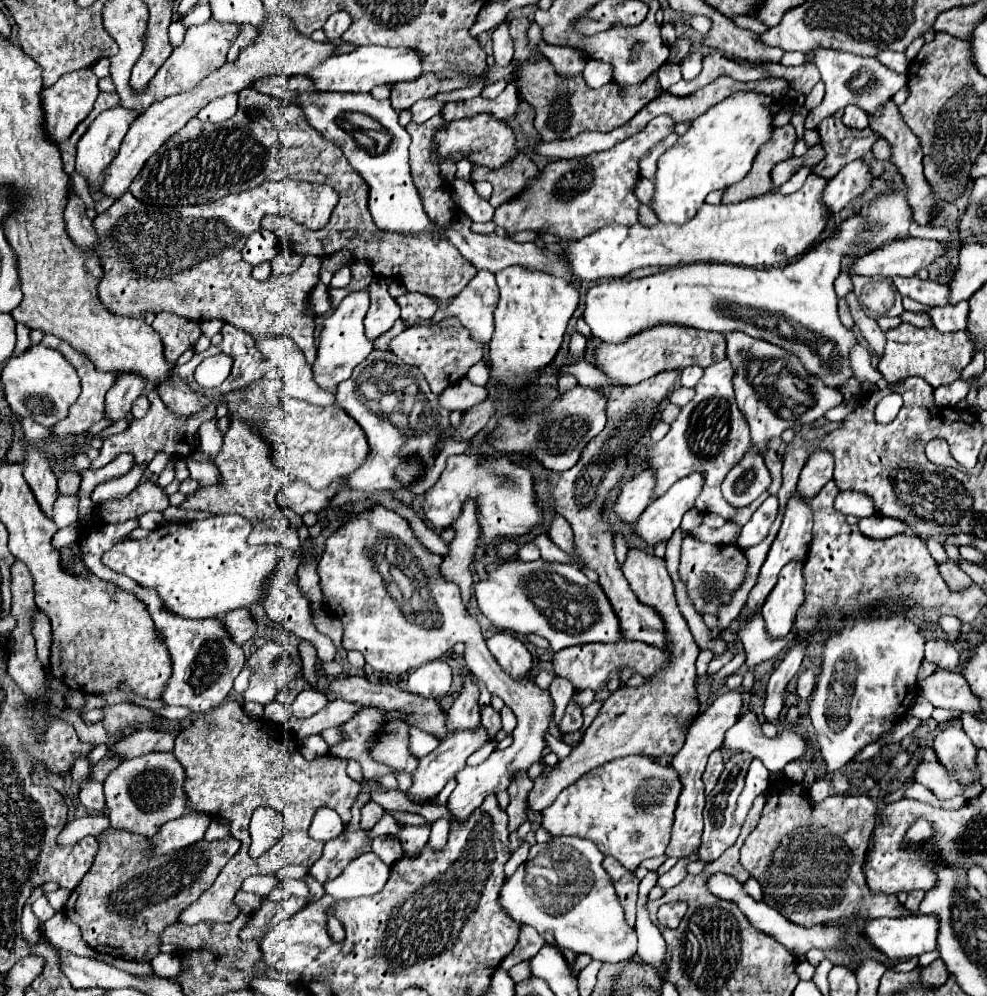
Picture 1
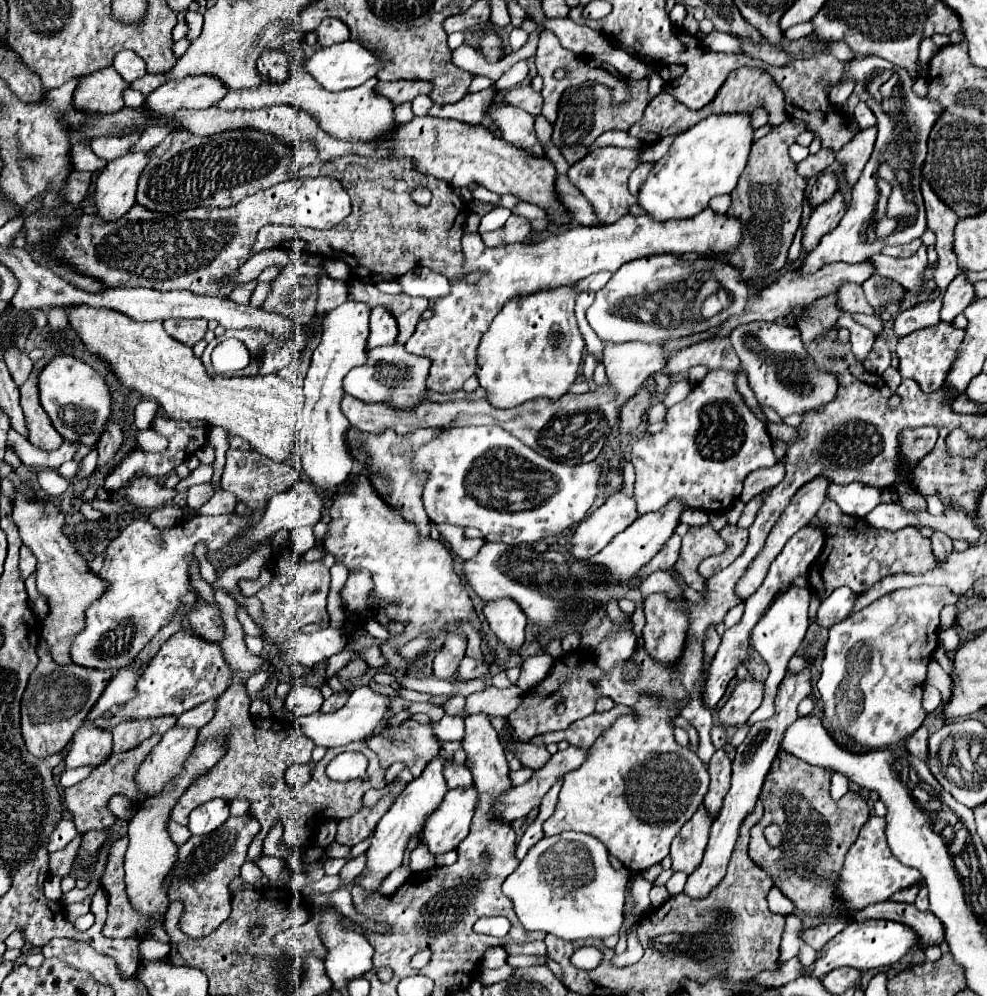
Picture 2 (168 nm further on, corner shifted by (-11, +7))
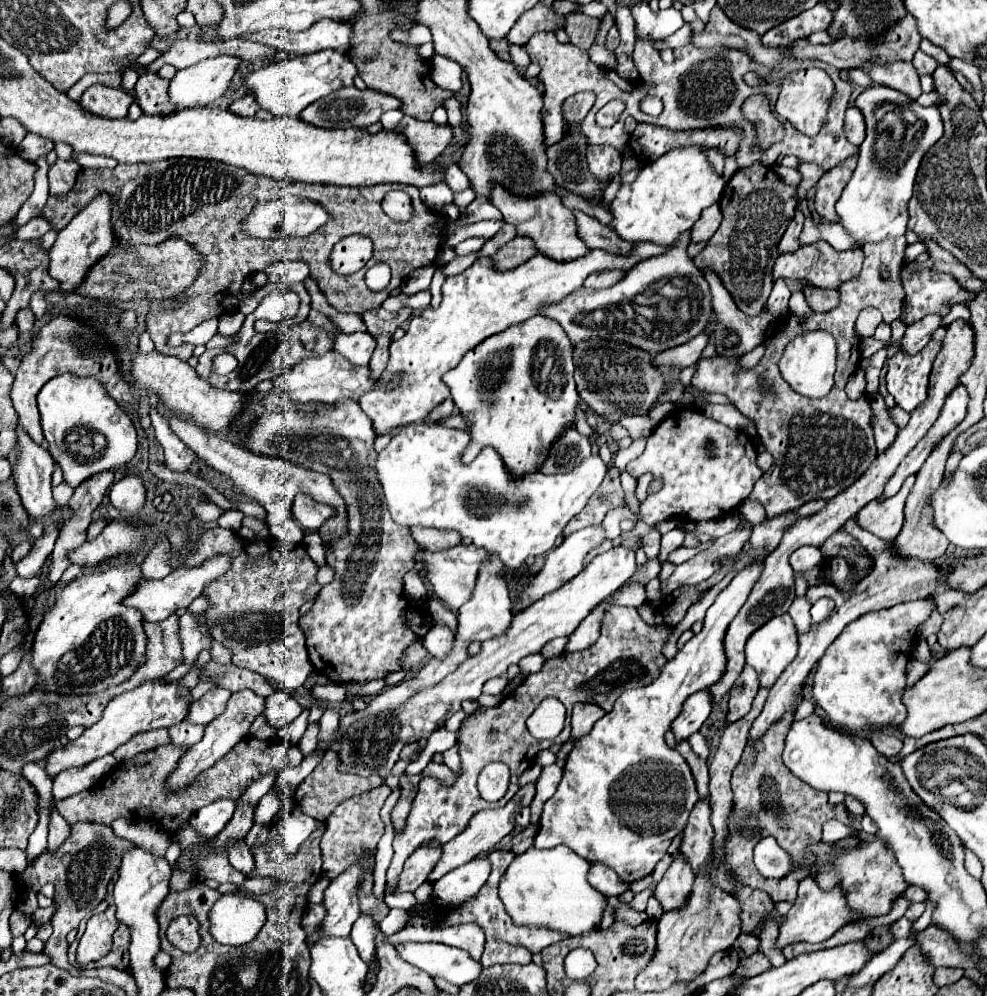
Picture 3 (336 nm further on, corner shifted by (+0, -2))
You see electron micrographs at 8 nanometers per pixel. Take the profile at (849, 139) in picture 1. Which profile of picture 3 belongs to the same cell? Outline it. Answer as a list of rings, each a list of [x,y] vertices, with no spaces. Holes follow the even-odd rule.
[[[797,210],[795,218],[791,220],[787,232],[783,234],[783,238],[779,242],[779,254],[789,254],[789,252],[795,252],[799,248],[801,230],[803,230],[803,214],[801,214],[801,210]]]

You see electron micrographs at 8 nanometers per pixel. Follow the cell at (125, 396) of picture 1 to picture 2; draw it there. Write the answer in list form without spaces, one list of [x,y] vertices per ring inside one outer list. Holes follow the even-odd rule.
[[[114,421],[106,423],[106,429],[104,429],[104,433],[100,435],[100,439],[98,439],[98,447],[96,447],[98,453],[100,453],[98,467],[106,465],[106,463],[114,457],[114,453],[118,451],[120,445],[122,445],[122,429],[120,429],[120,425],[114,423]]]

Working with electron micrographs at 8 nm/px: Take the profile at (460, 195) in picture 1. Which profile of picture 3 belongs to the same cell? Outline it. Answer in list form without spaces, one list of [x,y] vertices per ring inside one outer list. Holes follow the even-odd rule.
[[[469,238],[469,240],[463,240],[455,246],[455,254],[457,256],[465,256],[465,254],[471,254],[471,252],[479,252],[483,248],[485,240],[483,238]]]

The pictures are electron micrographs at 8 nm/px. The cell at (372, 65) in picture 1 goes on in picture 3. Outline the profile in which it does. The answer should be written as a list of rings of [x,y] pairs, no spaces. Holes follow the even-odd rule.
[[[319,50],[315,54],[303,54],[295,58],[287,58],[283,62],[259,68],[247,78],[243,78],[243,86],[247,94],[253,94],[259,106],[273,116],[299,116],[303,108],[311,102],[343,88],[351,86],[357,76],[357,66],[339,50]]]

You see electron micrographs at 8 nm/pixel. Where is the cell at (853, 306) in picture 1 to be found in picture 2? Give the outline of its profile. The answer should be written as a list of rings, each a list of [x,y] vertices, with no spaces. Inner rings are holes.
[[[842,285],[842,289],[838,291],[838,301],[842,305],[842,311],[874,315],[874,309],[868,305],[860,285]]]

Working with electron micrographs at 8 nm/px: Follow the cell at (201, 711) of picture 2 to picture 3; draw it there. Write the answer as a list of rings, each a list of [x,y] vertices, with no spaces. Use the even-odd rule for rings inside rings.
[[[211,688],[211,690],[207,690],[199,698],[199,702],[191,704],[191,710],[189,710],[187,718],[193,724],[207,726],[211,720],[215,720],[225,710],[225,704],[227,704],[229,696],[231,696],[231,692],[223,690],[223,688]]]

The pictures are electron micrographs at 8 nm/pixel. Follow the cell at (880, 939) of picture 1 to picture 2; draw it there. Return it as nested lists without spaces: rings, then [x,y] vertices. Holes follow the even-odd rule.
[[[868,919],[868,921],[850,921],[842,933],[838,933],[830,943],[824,945],[824,949],[818,953],[818,959],[812,969],[804,969],[808,975],[814,973],[816,977],[826,975],[830,969],[838,969],[842,965],[854,967],[860,971],[884,967],[900,961],[910,949],[918,949],[918,935],[910,931],[908,925],[902,925],[898,921],[886,921],[886,919]]]

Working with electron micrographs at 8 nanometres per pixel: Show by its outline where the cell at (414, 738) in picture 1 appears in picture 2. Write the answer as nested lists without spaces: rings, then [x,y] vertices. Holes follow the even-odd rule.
[[[444,715],[440,721],[432,721],[430,725],[432,725],[434,735],[438,737],[440,743],[462,741],[462,737],[464,737],[464,719],[462,717]]]

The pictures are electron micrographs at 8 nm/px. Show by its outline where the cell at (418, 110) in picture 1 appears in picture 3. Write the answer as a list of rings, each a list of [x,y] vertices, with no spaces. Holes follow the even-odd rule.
[[[393,110],[393,112],[383,114],[383,118],[381,118],[379,122],[383,124],[383,128],[391,130],[391,128],[395,128],[395,126],[399,124],[399,120],[401,120],[401,118],[403,118],[403,112],[401,112],[401,110]]]

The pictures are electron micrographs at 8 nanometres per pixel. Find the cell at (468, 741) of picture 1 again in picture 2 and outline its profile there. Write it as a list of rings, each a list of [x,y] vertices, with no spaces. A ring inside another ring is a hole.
[[[442,749],[432,761],[428,761],[426,769],[422,771],[420,777],[416,777],[412,783],[406,785],[406,789],[396,797],[394,805],[390,807],[390,811],[378,821],[376,833],[372,837],[370,849],[368,849],[368,863],[364,869],[364,881],[362,887],[368,893],[378,891],[380,881],[396,867],[402,865],[404,855],[406,855],[406,841],[410,841],[410,837],[414,837],[414,833],[418,833],[418,837],[422,835],[422,829],[426,825],[426,819],[430,817],[430,813],[434,813],[434,809],[438,809],[438,805],[442,803],[442,797],[448,791],[446,779],[444,779],[444,767],[446,761],[450,761],[450,757],[446,755],[446,751]]]

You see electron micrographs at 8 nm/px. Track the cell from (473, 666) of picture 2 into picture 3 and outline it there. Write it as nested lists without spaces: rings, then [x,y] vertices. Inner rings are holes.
[[[619,546],[611,548],[605,554],[599,554],[571,582],[547,594],[527,610],[515,614],[511,626],[503,632],[503,636],[485,640],[477,656],[469,656],[455,672],[437,682],[437,686],[417,690],[403,706],[397,706],[395,710],[385,710],[383,714],[373,714],[367,718],[359,718],[359,722],[353,722],[347,728],[347,734],[343,734],[343,738],[339,740],[339,770],[357,776],[377,774],[381,778],[387,778],[393,764],[399,760],[399,752],[405,744],[429,738],[437,728],[445,726],[445,722],[461,708],[461,702],[477,700],[481,696],[481,688],[489,678],[503,676],[511,664],[519,664],[521,658],[541,652],[541,648],[549,640],[557,636],[569,636],[591,612],[591,608],[619,590],[635,574],[635,570],[637,564],[633,550]]]

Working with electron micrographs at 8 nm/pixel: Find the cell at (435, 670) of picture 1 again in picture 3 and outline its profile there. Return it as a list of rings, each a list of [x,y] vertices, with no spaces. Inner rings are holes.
[[[435,624],[423,638],[423,646],[433,658],[445,658],[453,646],[453,638],[455,634],[449,630],[449,626]]]

